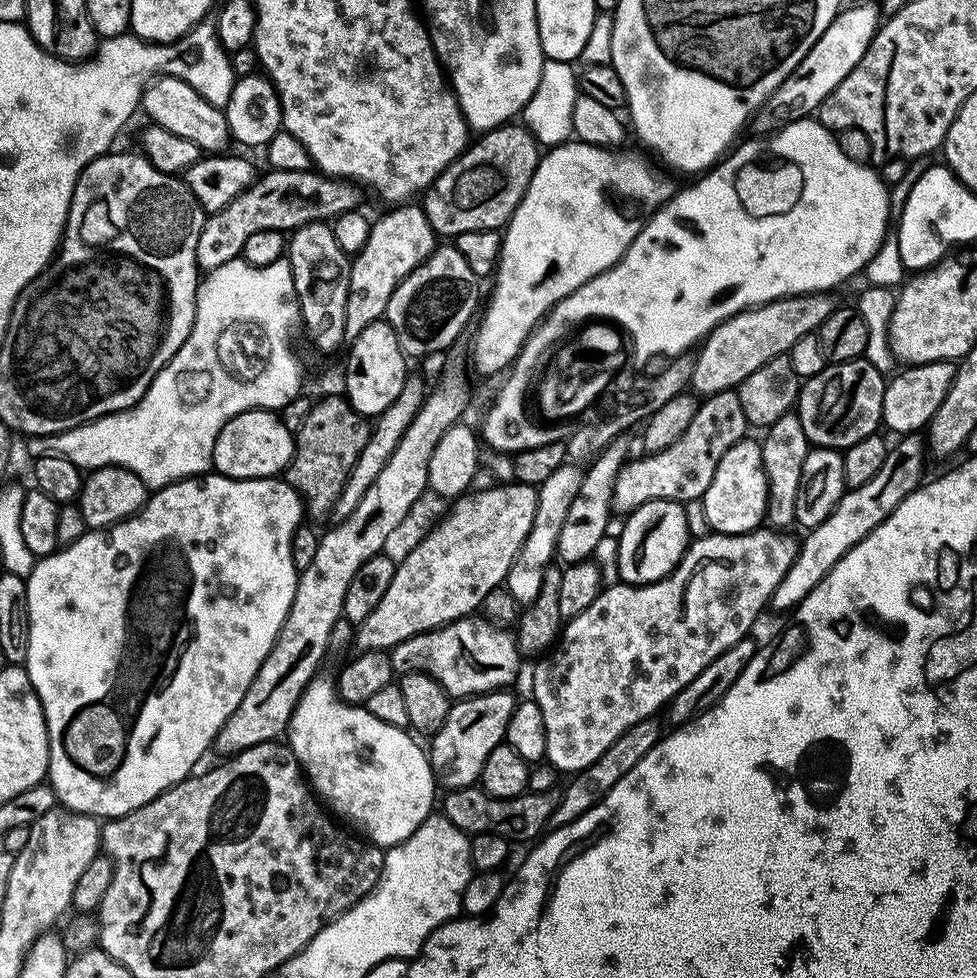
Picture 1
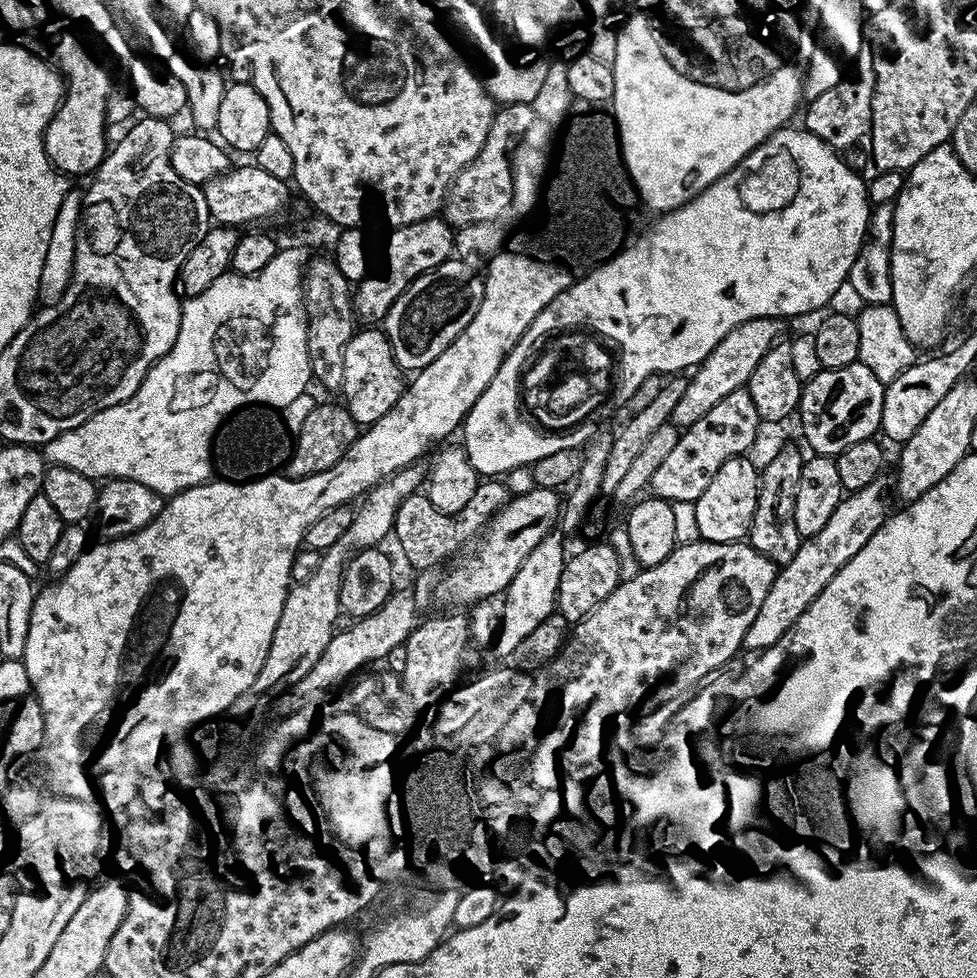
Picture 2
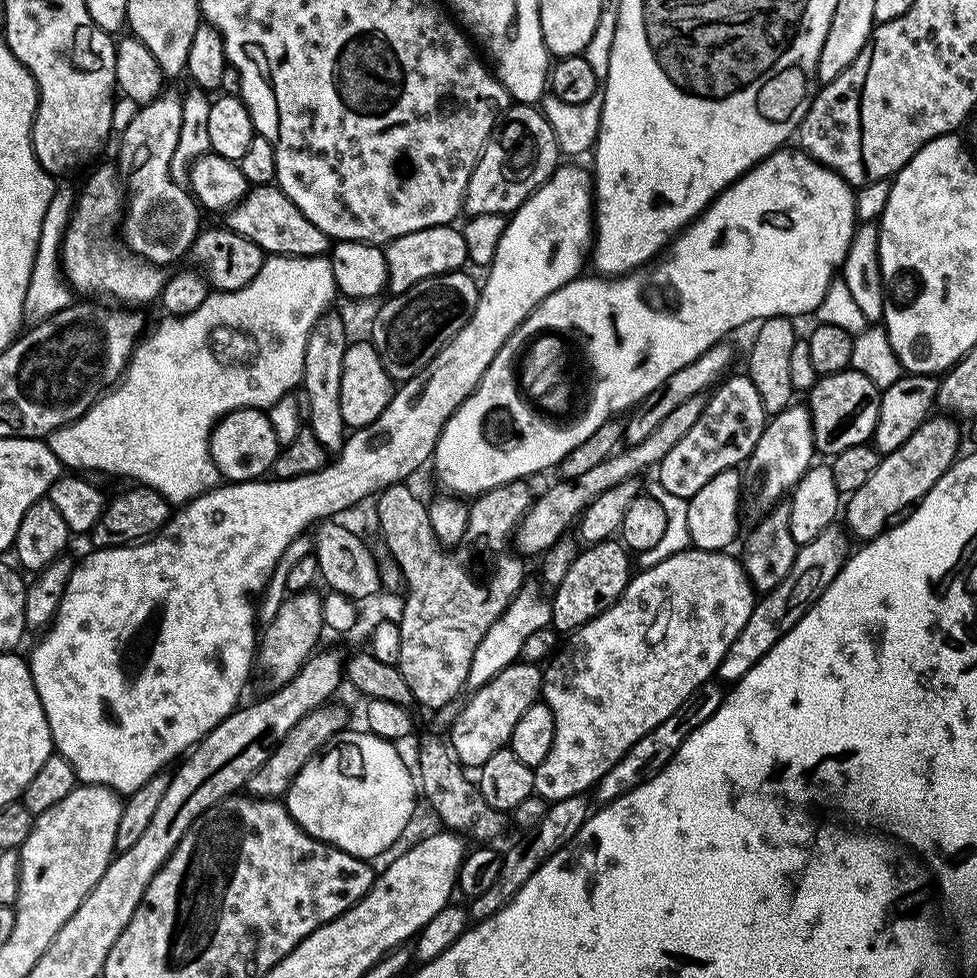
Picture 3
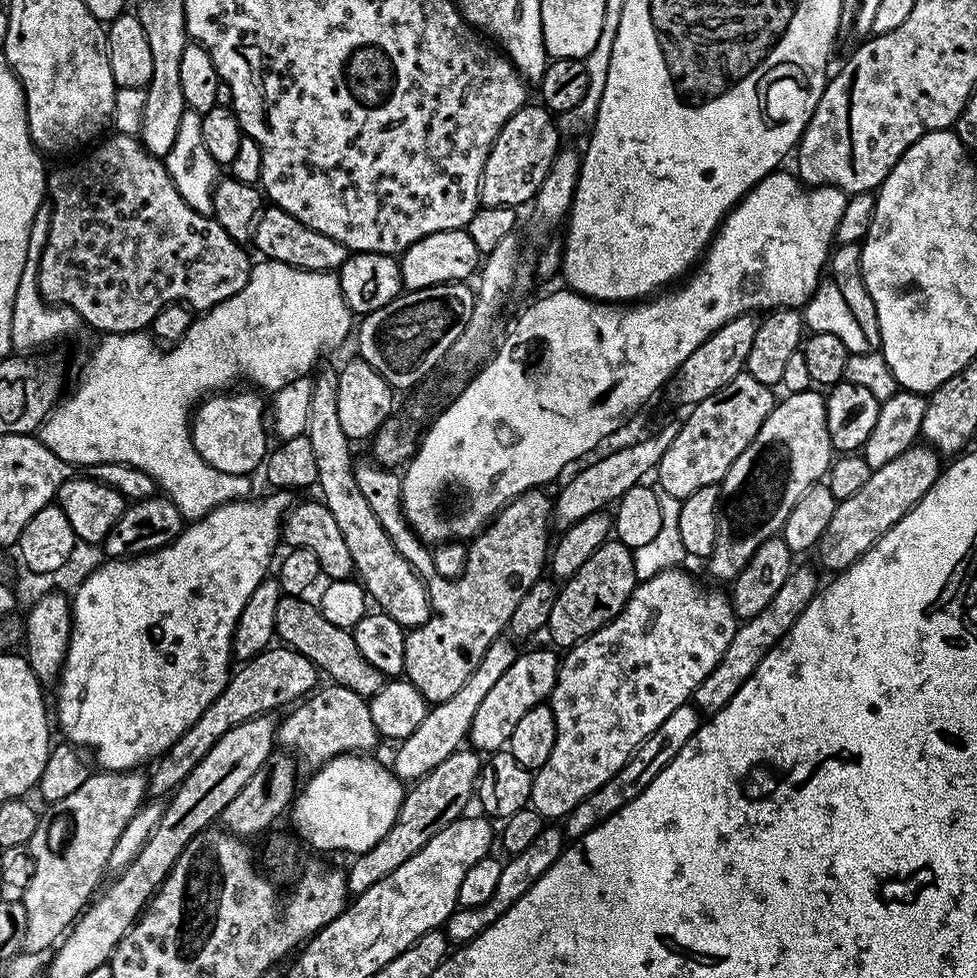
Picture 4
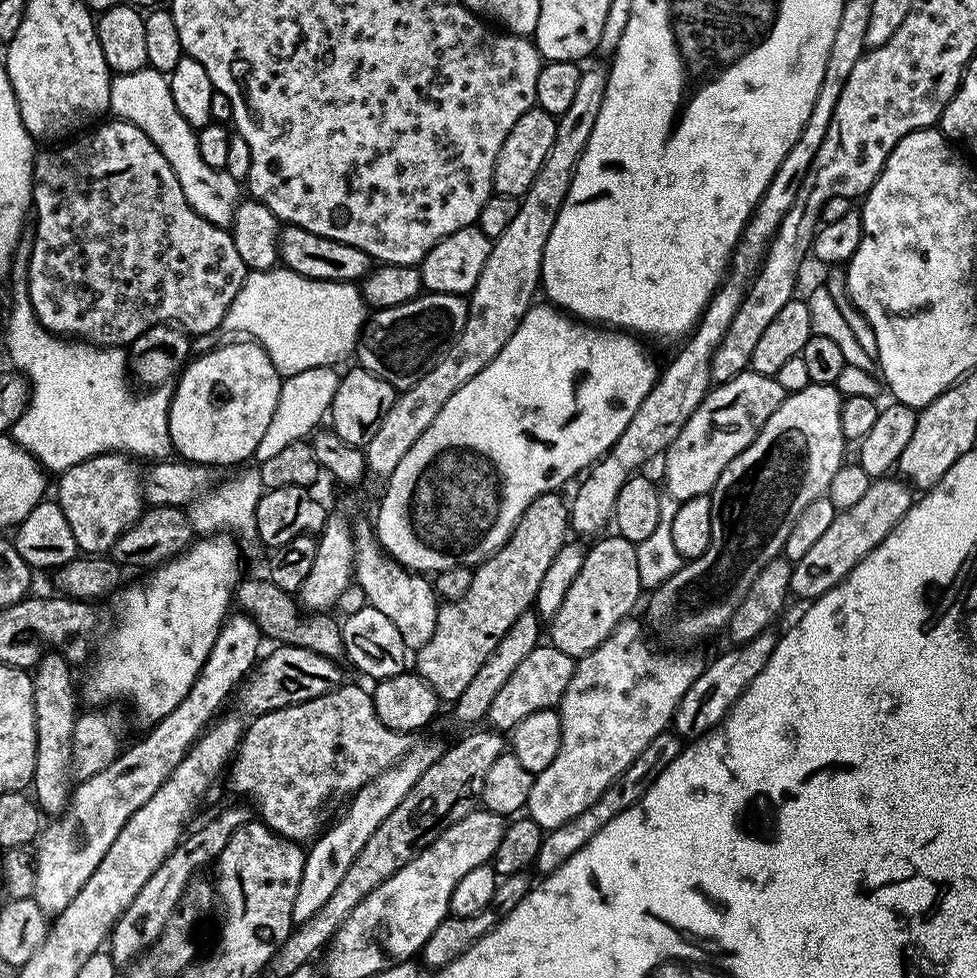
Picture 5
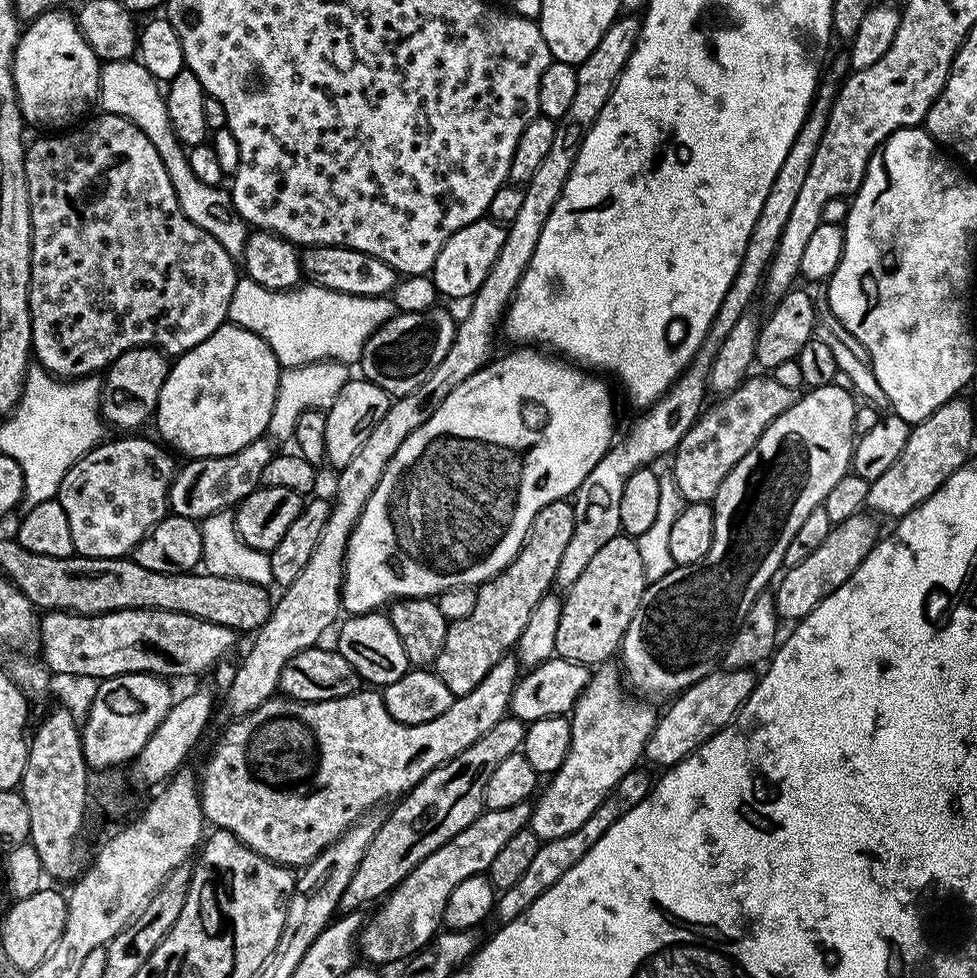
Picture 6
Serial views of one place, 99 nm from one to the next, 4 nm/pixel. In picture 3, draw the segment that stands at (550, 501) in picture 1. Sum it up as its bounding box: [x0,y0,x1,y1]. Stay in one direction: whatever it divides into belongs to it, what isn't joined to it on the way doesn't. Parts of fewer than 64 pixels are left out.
[466,581,552,691]

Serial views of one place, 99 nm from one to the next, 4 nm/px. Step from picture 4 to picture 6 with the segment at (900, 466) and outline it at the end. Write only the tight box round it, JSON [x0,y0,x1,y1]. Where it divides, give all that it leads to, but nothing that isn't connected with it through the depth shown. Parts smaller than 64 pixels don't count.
[774,514,878,622]

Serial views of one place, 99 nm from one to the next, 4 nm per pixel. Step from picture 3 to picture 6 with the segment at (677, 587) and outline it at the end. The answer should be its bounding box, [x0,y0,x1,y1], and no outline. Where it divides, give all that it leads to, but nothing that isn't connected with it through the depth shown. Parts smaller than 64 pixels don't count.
[530,662,658,841]

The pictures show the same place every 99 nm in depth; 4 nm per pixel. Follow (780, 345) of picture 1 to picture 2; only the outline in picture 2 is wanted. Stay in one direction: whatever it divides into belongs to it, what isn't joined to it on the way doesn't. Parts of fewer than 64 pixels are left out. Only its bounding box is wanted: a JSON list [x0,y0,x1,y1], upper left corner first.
[671,316,781,430]

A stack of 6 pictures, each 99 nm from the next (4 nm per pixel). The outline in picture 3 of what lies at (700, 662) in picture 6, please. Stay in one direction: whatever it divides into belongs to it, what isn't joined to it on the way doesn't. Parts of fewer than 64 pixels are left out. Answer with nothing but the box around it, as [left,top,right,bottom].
[740,403,817,522]

